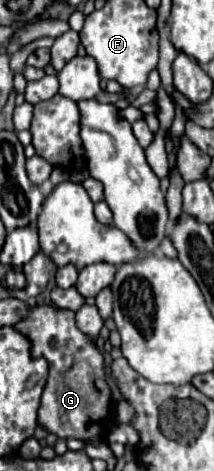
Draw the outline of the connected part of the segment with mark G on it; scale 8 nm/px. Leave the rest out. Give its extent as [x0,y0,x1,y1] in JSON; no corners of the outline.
[19,306,113,442]

